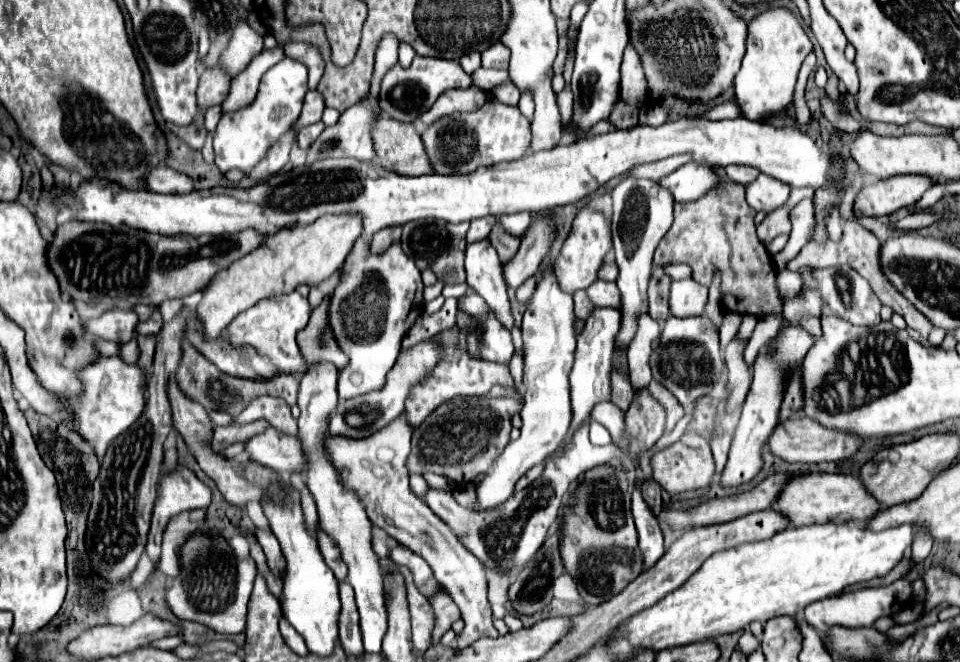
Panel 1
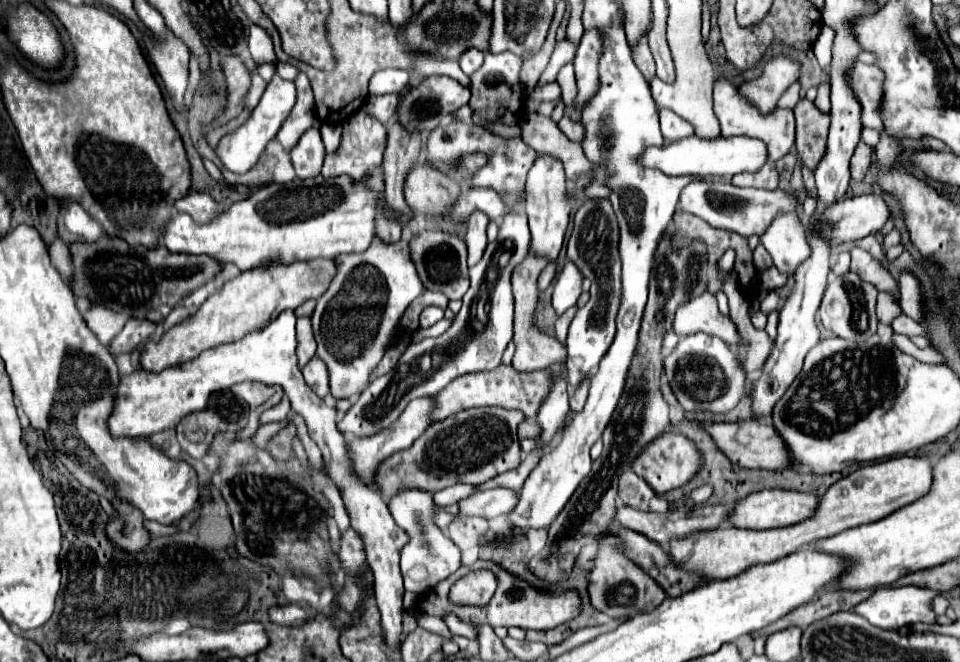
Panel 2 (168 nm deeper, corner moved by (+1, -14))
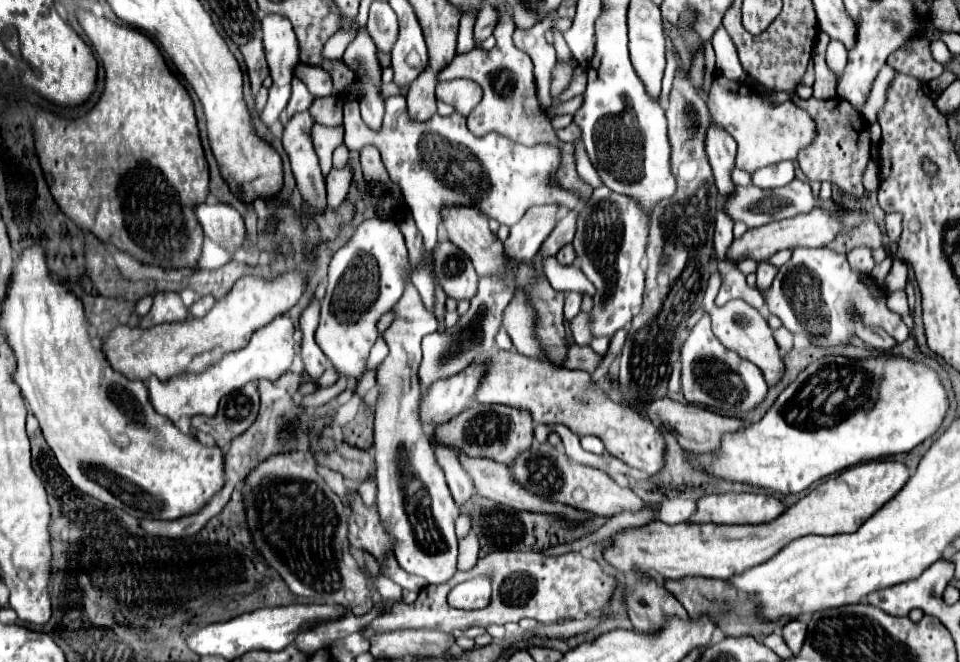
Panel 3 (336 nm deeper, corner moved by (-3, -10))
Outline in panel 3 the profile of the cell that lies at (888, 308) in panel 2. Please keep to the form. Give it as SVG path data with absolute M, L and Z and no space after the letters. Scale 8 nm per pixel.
M895 259L893 267L891 267L891 271L883 283L883 289L887 293L891 293L895 289L905 289L905 285L907 285L907 263Z

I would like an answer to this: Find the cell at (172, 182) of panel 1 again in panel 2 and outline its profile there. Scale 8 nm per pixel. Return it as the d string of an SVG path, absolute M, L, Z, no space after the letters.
M189 191L189 195L175 201L175 207L177 211L189 213L197 223L207 223L219 211L219 205L207 193L197 193L197 191Z

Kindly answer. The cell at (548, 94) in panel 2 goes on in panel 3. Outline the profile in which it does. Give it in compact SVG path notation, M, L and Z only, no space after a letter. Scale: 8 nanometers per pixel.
M546 18L545 21L539 21L529 29L517 29L513 33L515 47L525 51L527 55L531 55L537 91L539 91L539 99L543 101L543 107L551 105L551 97L549 97L551 79L549 79L549 75L555 65L555 49L553 49L553 45L549 45L545 41L543 33L554 29L565 32L571 25L572 19L570 18Z

